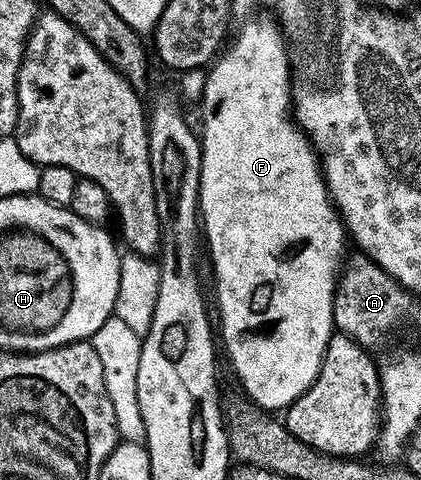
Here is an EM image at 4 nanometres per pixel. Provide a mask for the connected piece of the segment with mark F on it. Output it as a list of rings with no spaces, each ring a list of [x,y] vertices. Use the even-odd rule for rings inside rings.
[[[262,17],[259,21],[250,21],[242,30],[238,33],[238,38],[234,41],[234,46],[230,50],[223,52],[221,56],[213,62],[212,68],[206,74],[206,86],[202,92],[202,99],[200,102],[200,108],[202,108],[202,129],[200,128],[200,140],[202,143],[202,174],[200,175],[200,191],[198,192],[198,207],[200,210],[200,225],[204,230],[204,241],[210,244],[210,261],[214,264],[214,289],[218,292],[218,313],[216,309],[216,317],[222,320],[222,333],[220,329],[220,341],[226,344],[226,353],[230,356],[230,365],[234,368],[234,373],[238,376],[238,381],[242,384],[241,392],[245,394],[247,398],[253,404],[259,405],[261,409],[267,411],[285,411],[290,408],[290,405],[297,399],[301,393],[306,393],[308,387],[318,378],[318,372],[322,366],[322,360],[324,359],[324,351],[328,347],[332,334],[335,332],[334,327],[334,290],[338,283],[340,276],[340,266],[344,261],[344,252],[342,248],[348,244],[348,234],[342,218],[339,216],[338,210],[335,208],[334,202],[331,201],[330,192],[327,189],[326,179],[323,176],[323,168],[320,164],[319,154],[316,152],[314,146],[311,144],[309,137],[298,127],[292,120],[292,100],[291,100],[291,86],[292,86],[292,57],[288,52],[288,41],[284,36],[282,29],[279,26],[277,20]]]

